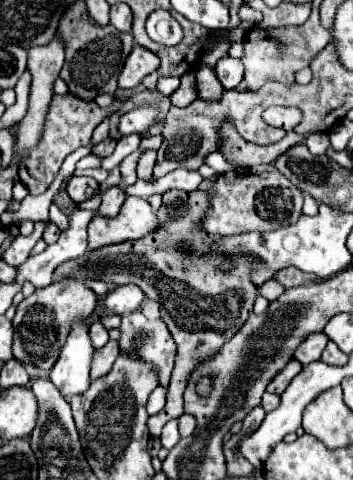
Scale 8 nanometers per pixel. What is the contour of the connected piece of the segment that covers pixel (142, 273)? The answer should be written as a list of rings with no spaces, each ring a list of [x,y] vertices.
[[[218,176],[212,178],[212,186],[208,190],[168,190],[156,212],[160,226],[150,232],[150,236],[88,250],[78,258],[60,264],[54,272],[56,278],[74,278],[84,282],[102,280],[112,288],[128,282],[140,286],[148,298],[160,304],[162,320],[178,344],[172,376],[178,376],[184,382],[200,358],[220,350],[222,344],[230,340],[230,336],[234,336],[234,332],[248,320],[258,296],[258,288],[250,280],[254,258],[234,256],[232,270],[222,270],[220,264],[224,256],[216,252],[222,236],[206,236],[206,232],[198,228],[198,220],[202,220],[202,212],[206,212],[206,200],[210,200],[210,192],[214,192],[216,178]]]

